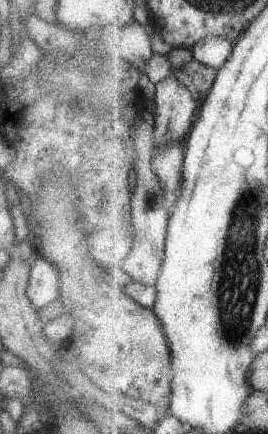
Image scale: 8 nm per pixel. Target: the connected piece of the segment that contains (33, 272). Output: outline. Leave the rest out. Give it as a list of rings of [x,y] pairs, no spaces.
[[[41,255],[31,264],[25,295],[36,312],[56,299],[57,271],[53,263]]]

